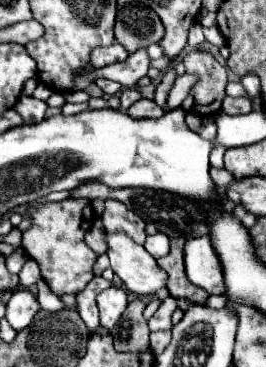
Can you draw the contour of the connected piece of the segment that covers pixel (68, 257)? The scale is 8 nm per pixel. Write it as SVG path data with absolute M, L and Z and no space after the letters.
M65 200L65 202L51 202L51 204L33 204L31 206L33 226L23 232L21 248L33 258L39 268L41 276L51 288L53 294L79 294L93 278L93 264L97 254L85 244L85 232L93 224L93 208L89 200Z

